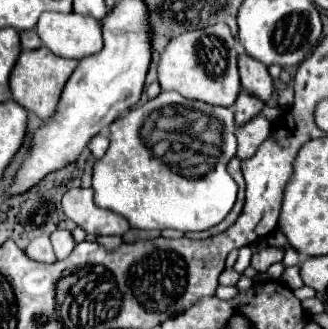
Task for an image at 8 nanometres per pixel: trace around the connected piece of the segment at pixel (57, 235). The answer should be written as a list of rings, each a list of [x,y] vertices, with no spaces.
[[[60,229],[60,231],[54,231],[52,235],[50,235],[50,239],[52,239],[52,245],[54,245],[54,253],[56,253],[56,257],[58,259],[64,259],[64,257],[68,257],[70,253],[72,253],[72,249],[74,249],[74,237],[72,237],[72,233],[70,231],[66,231],[66,229]]]

